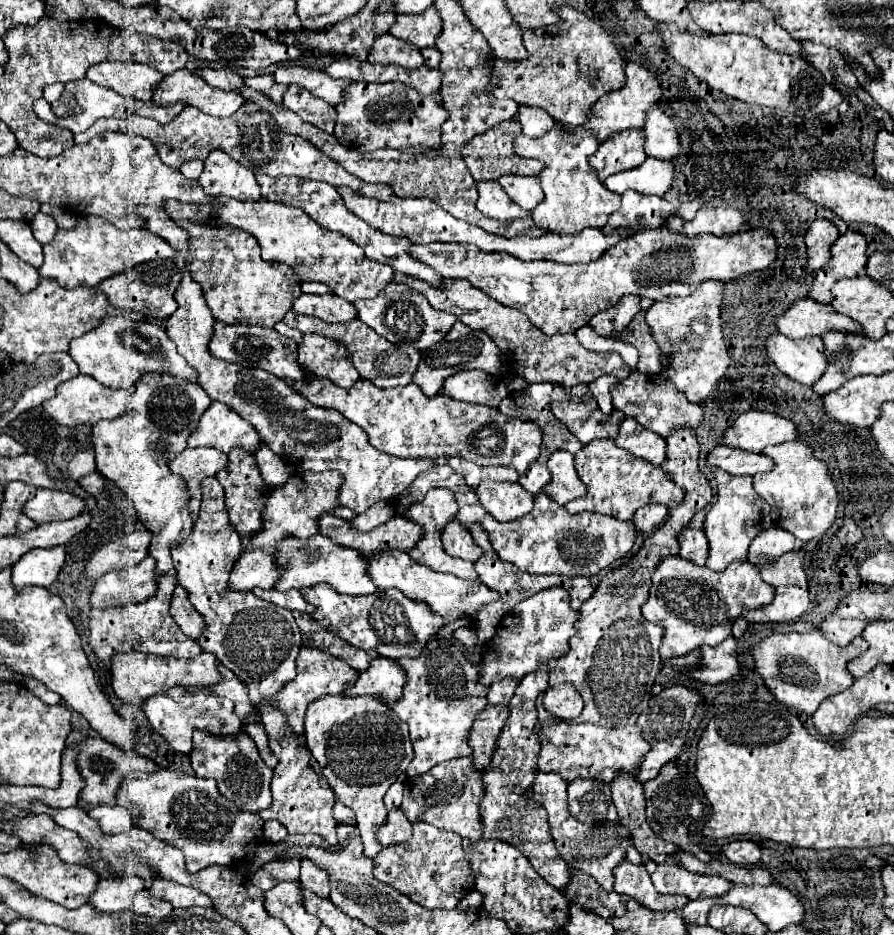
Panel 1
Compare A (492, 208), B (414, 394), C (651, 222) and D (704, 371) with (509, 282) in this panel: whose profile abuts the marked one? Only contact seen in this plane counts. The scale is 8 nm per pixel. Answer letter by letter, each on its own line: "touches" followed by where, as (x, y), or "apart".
A: apart
B: apart
C: touches (646, 229)
D: touches (689, 294)

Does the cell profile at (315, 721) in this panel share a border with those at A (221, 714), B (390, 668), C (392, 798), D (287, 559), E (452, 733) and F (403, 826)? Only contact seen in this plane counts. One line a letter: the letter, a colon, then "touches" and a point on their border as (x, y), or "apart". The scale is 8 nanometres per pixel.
A: apart
B: touches (368, 695)
C: touches (385, 794)
D: apart
E: touches (408, 735)
F: touches (377, 830)

